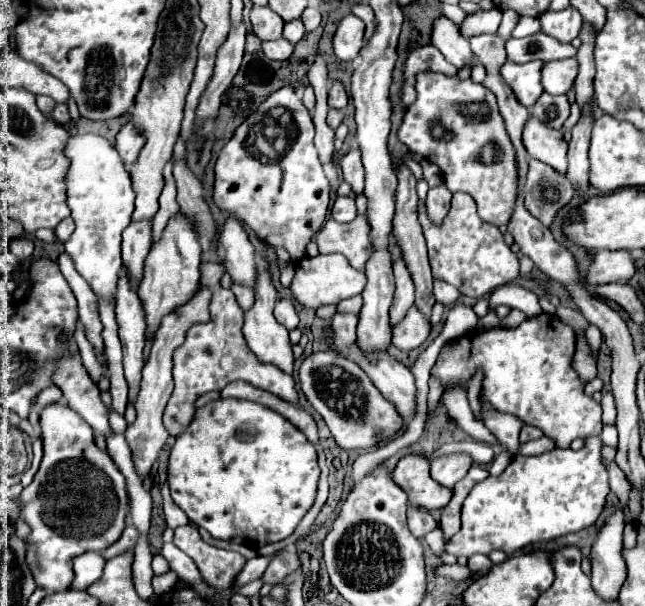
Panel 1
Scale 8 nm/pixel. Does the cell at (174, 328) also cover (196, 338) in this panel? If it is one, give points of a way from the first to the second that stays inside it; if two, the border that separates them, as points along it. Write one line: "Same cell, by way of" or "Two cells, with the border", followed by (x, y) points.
Two cells, with the border (174, 388), (172, 376), (174, 352), (183, 345), (187, 331), (190, 331), (191, 327), (210, 321), (209, 307), (212, 291), (206, 285), (200, 286)

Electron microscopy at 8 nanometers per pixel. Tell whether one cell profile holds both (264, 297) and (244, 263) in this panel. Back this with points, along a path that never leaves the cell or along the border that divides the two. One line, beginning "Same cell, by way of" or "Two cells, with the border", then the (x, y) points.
Two cells, with the border (254, 290), (258, 275), (259, 259)

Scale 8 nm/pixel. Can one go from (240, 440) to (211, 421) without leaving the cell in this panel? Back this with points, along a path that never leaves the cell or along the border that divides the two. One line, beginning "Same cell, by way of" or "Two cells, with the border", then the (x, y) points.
Same cell, by way of (239, 427), (224, 431)

